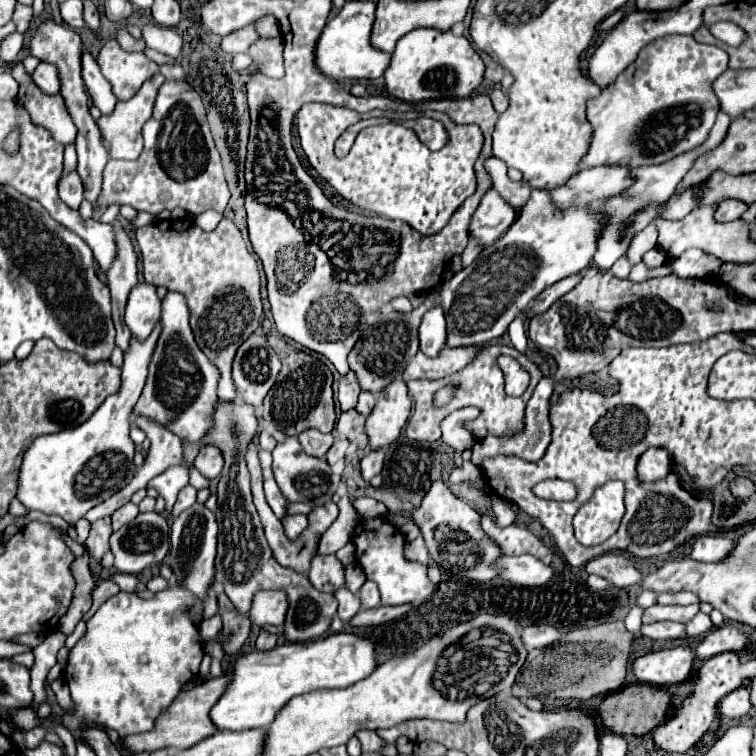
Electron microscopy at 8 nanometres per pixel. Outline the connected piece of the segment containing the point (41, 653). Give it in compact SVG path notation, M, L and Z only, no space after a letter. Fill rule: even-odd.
M58 630L58 632L46 636L44 642L32 650L34 652L34 666L30 668L30 676L32 676L30 690L34 694L36 704L40 704L46 698L46 692L44 692L46 674L56 664L56 654L64 646L64 640L66 640L66 634L62 634Z

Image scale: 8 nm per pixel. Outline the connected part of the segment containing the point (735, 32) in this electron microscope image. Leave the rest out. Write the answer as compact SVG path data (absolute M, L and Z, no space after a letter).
M716 22L714 26L710 26L710 32L728 46L740 46L740 42L744 42L746 38L744 30L740 26L734 26L732 22Z

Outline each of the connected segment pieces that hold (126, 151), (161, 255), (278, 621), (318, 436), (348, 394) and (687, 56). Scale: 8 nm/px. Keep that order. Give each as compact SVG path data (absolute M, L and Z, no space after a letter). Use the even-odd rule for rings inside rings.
M160 72L154 74L150 80L144 82L144 86L136 92L134 98L130 98L128 102L118 102L112 114L100 116L96 120L98 128L100 128L100 134L102 134L102 140L108 146L110 158L116 158L116 160L136 160L142 154L142 126L152 118L154 102L156 102L158 90L160 90L160 86L164 82L166 82L166 78Z
M224 218L216 230L204 232L194 220L158 220L156 224L136 230L144 262L144 278L154 286L180 290L188 298L190 326L200 350L220 370L218 398L234 400L236 388L230 378L236 348L260 326L260 272L248 252L240 230Z
M284 590L256 592L250 610L250 620L258 626L264 624L282 626L286 620L286 610L288 610L288 598Z
M304 430L302 434L298 434L298 440L300 440L306 454L318 456L318 458L322 458L330 450L330 446L334 444L332 434L322 434L318 430Z
M348 372L342 380L340 380L340 386L338 386L338 400L340 400L340 406L342 408L356 408L356 402L358 402L358 394L360 394L360 386L356 382L356 376L352 372Z
M662 36L646 44L614 86L588 102L594 140L582 166L620 164L640 168L662 164L700 146L720 110L712 90L714 78L726 70L728 54L718 46L694 42L692 36Z

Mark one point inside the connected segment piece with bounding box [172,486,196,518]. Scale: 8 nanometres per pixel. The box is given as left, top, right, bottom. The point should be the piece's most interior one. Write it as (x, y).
(187, 497)

